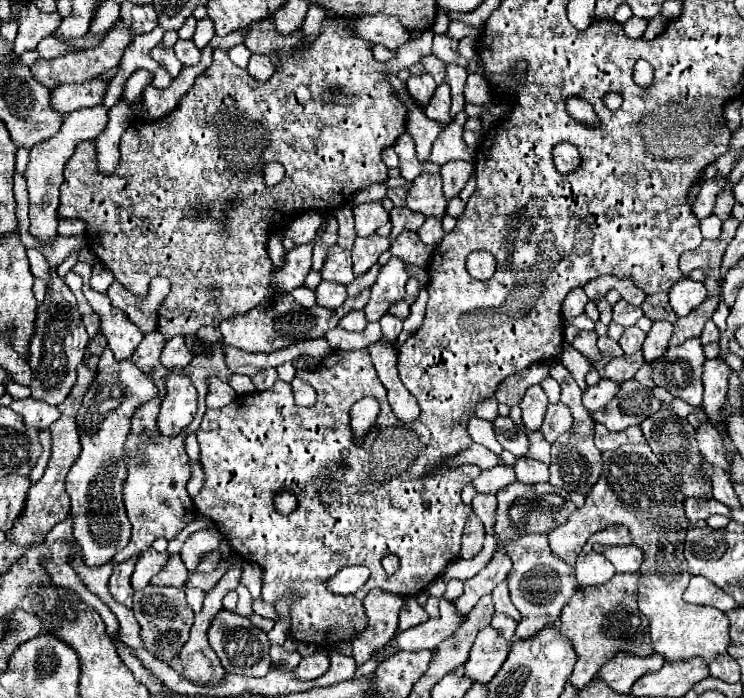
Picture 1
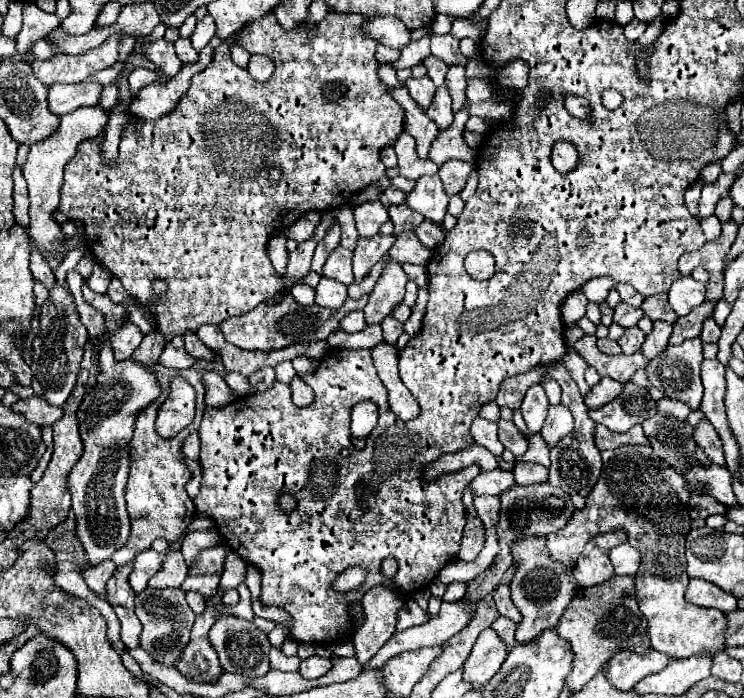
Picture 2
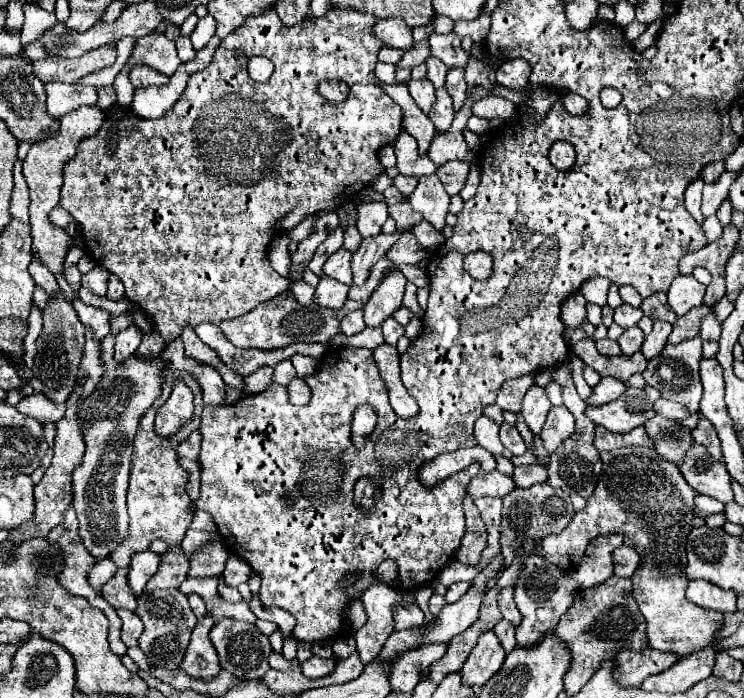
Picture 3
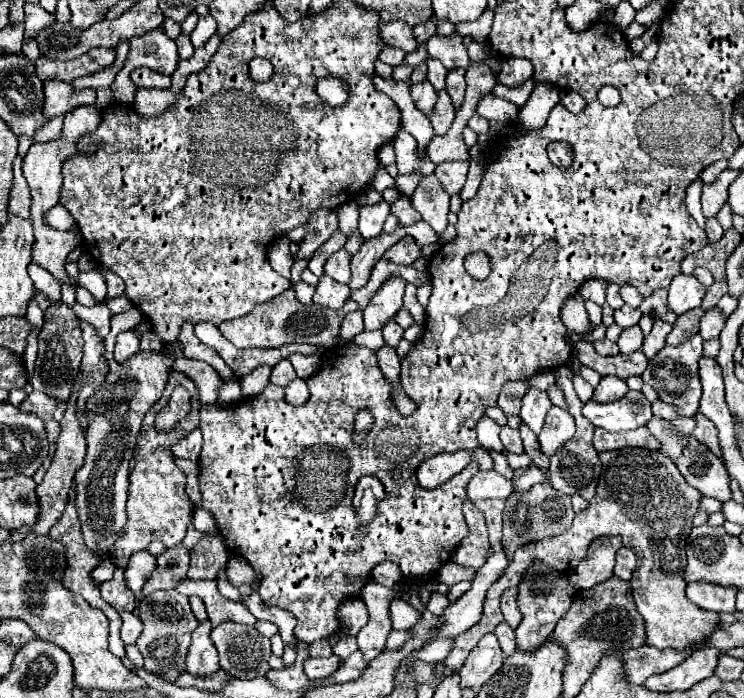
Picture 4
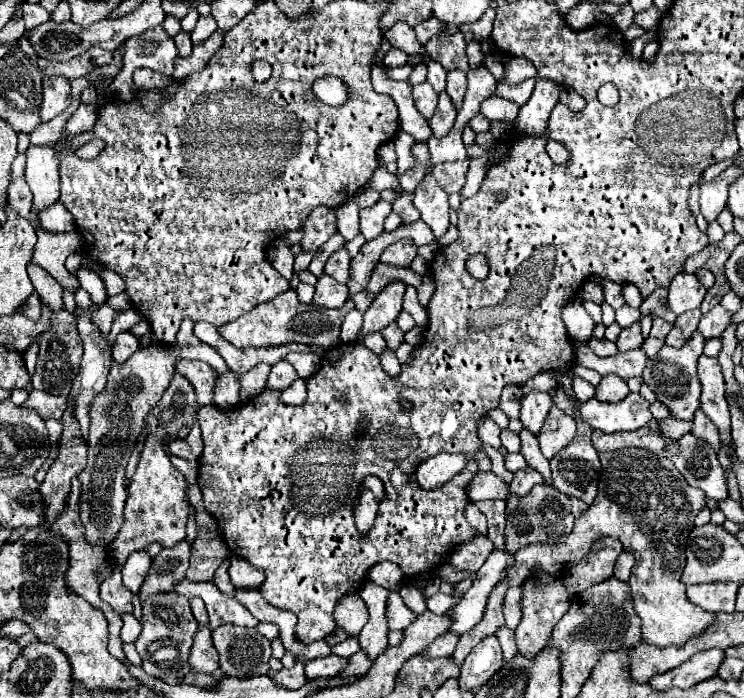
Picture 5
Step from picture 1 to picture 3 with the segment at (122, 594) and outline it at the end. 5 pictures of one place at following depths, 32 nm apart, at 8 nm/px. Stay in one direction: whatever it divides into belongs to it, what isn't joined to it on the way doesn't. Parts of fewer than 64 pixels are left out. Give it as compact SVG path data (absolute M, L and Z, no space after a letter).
M128 568L118 570L102 588L102 596L114 606L114 608L126 608L134 610L136 608L136 596L132 588L128 588Z

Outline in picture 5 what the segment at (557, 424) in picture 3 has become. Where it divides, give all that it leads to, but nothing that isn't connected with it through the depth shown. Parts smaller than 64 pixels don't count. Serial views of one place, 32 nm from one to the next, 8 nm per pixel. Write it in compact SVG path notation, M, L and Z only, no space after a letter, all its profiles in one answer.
M555 405L550 408L546 422L538 434L540 440L540 450L546 458L552 458L560 448L564 448L576 432L576 422L572 416L562 412Z

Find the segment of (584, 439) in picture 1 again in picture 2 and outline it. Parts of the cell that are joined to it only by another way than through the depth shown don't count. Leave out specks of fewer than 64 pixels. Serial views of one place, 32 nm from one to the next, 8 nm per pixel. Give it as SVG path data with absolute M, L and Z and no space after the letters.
M562 362L550 364L548 366L548 376L554 378L562 389L561 402L564 406L570 408L572 416L574 416L574 430L570 436L560 438L560 444L556 444L556 448L552 448L552 464L550 464L550 484L556 488L562 488L566 494L580 494L580 496L588 496L592 486L596 484L598 476L600 476L600 468L602 468L602 458L598 448L594 446L594 422L588 416L588 408L584 406L584 400L580 396L576 382L572 380L570 372L562 366Z

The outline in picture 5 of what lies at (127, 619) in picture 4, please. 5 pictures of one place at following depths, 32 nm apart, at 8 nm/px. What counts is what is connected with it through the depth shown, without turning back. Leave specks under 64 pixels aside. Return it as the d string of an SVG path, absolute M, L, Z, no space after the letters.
M124 614L122 616L122 620L124 620L124 626L122 626L122 640L124 642L136 642L136 638L138 638L138 630L142 630L142 624L140 624L140 620L138 618L134 618L134 614Z

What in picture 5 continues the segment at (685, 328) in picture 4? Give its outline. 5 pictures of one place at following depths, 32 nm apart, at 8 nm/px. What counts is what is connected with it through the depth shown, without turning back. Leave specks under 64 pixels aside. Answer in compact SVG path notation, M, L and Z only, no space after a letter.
M688 310L688 312L680 314L676 318L676 322L674 322L674 328L666 336L666 344L668 346L674 346L674 348L680 348L696 332L698 322L700 322L700 316L702 316L700 310Z

